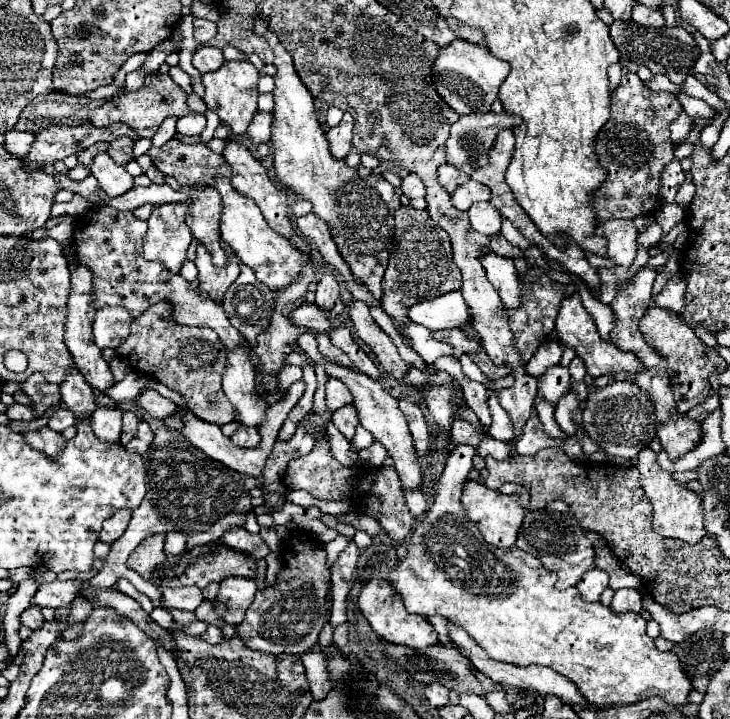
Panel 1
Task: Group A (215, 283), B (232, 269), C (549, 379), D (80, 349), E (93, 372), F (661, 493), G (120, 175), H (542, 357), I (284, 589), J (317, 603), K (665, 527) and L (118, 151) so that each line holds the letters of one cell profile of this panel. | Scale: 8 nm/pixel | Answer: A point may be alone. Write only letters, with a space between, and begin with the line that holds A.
A B
C
D E
F K
G
H
I J
L

